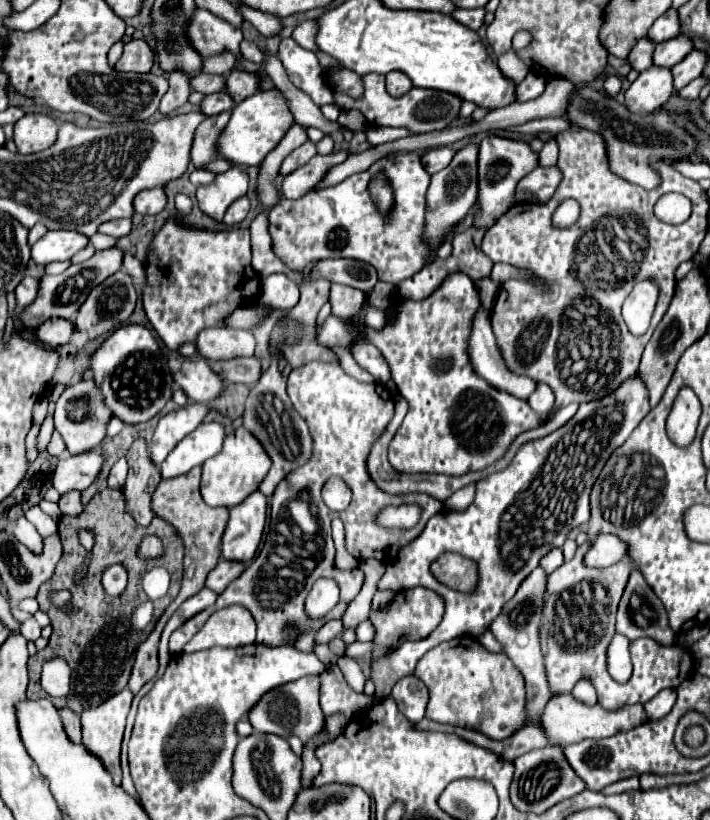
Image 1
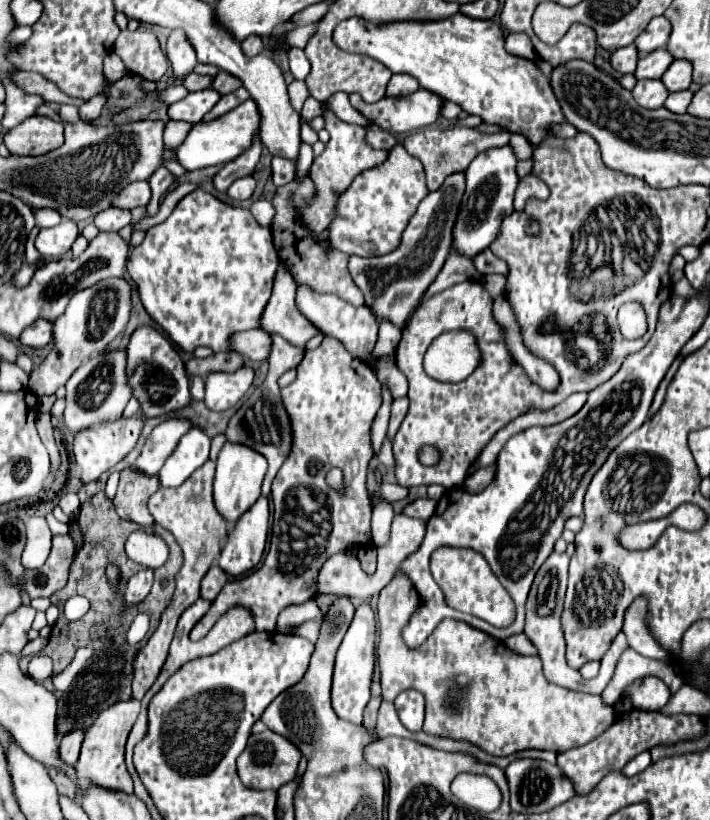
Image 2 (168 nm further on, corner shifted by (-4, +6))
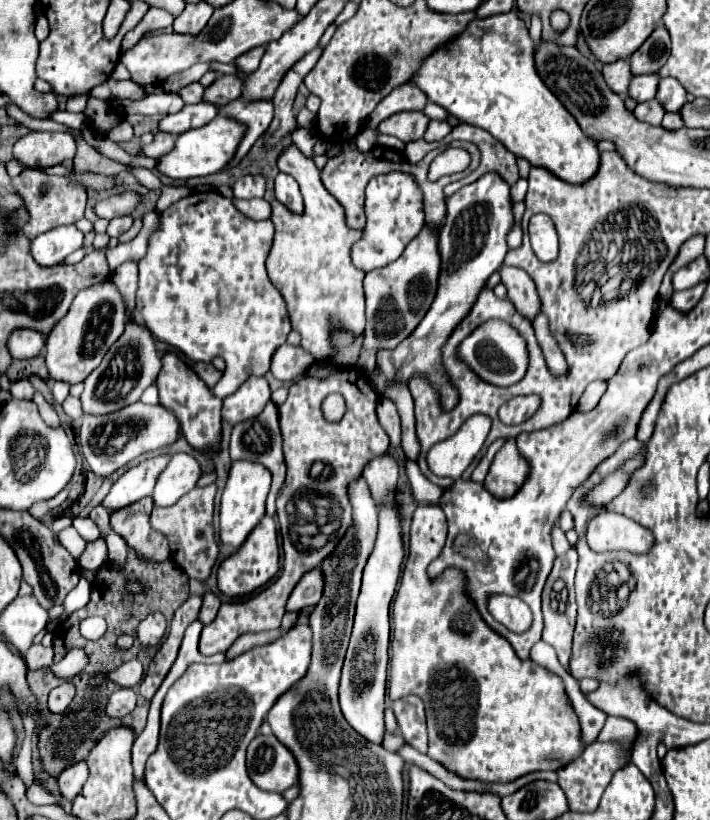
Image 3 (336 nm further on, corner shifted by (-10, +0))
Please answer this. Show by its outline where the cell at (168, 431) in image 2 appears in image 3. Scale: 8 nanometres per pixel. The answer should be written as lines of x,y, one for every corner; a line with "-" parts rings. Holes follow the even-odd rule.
154,456
132,468
128,468
112,486
108,496
102,500
102,506
112,514
120,508
126,508
138,502
144,496
150,496
156,484
158,474
168,464
170,456

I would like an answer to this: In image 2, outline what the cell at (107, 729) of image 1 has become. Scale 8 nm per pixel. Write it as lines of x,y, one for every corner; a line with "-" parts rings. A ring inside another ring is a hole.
136,698
116,702
108,710
104,710
104,714
100,714
100,718
96,718
96,722
86,730
86,736
82,742
82,752
80,752
80,758
76,764
76,784
80,790
88,782
92,782
92,784
98,784
104,788
124,790
124,792
132,794
132,778
126,770
124,757
126,738
128,738
132,724
136,722
138,712
140,712
140,702

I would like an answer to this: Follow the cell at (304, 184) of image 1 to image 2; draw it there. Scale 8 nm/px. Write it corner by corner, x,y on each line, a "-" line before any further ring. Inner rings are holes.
330,110
324,112
324,120
326,120
326,130
330,132
330,142
326,144
326,150
320,156
316,156
314,162
312,162
312,168
310,168
308,176
314,182
316,194
302,208
302,212
304,212
304,224
314,234
322,232
324,226
328,226
332,222
334,204
336,204
338,194
344,192
360,172
382,164
386,160
386,154
388,154
388,152
382,152
382,150
372,150
364,142
366,130
362,126
340,122
340,118
336,118
336,114
332,114

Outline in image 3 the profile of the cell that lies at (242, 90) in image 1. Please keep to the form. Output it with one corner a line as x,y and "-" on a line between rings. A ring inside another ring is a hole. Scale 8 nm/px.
222,74
204,90
204,100
216,106
226,106
242,94
242,84
242,78
236,74

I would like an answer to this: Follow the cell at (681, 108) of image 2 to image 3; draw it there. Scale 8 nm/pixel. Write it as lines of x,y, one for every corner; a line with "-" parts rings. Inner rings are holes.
666,112
666,114
664,114
662,128
666,128
666,130
678,130
678,128
682,128
682,126
684,126
684,124
682,124
682,118
680,118
678,112

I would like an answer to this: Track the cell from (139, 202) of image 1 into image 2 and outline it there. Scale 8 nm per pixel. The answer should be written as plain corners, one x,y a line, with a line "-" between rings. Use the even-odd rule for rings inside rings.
146,180
144,182
132,182
114,200
114,206
132,210
132,208
138,208
138,206
148,206
150,198
152,198
152,192
150,192
150,184

